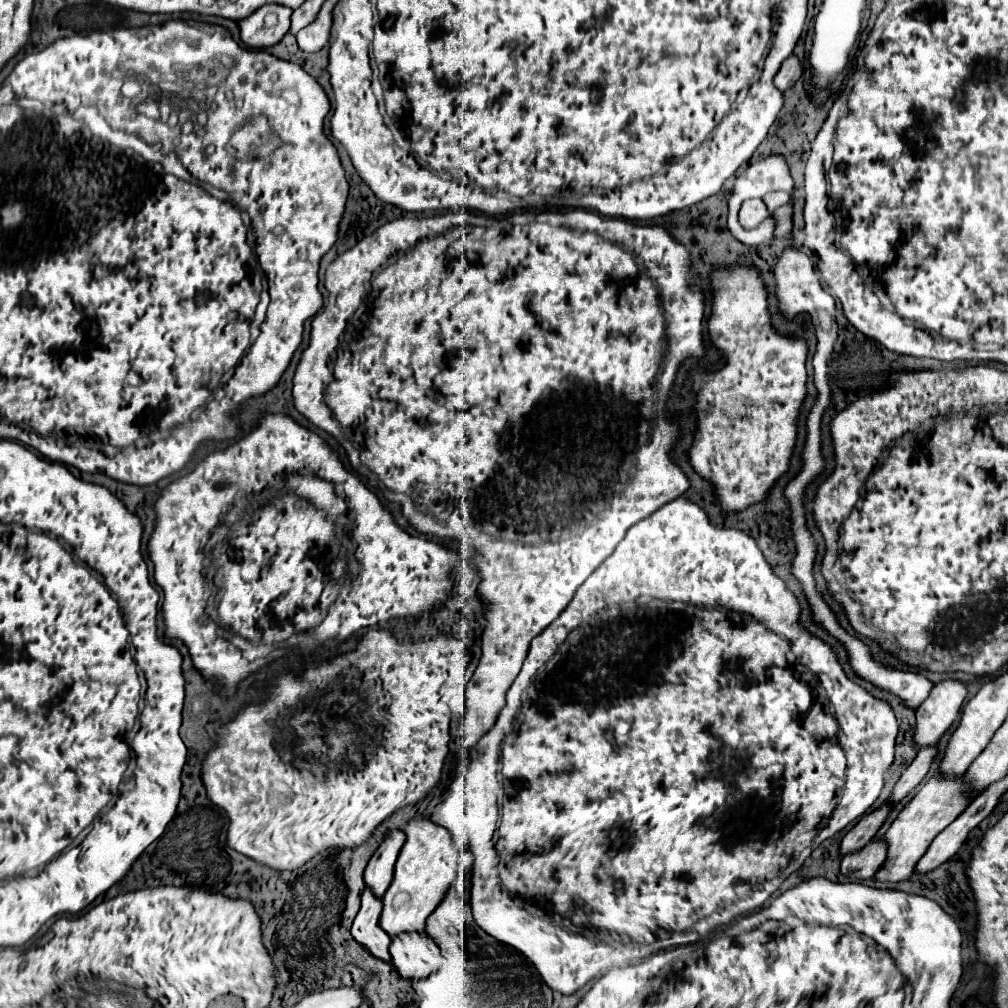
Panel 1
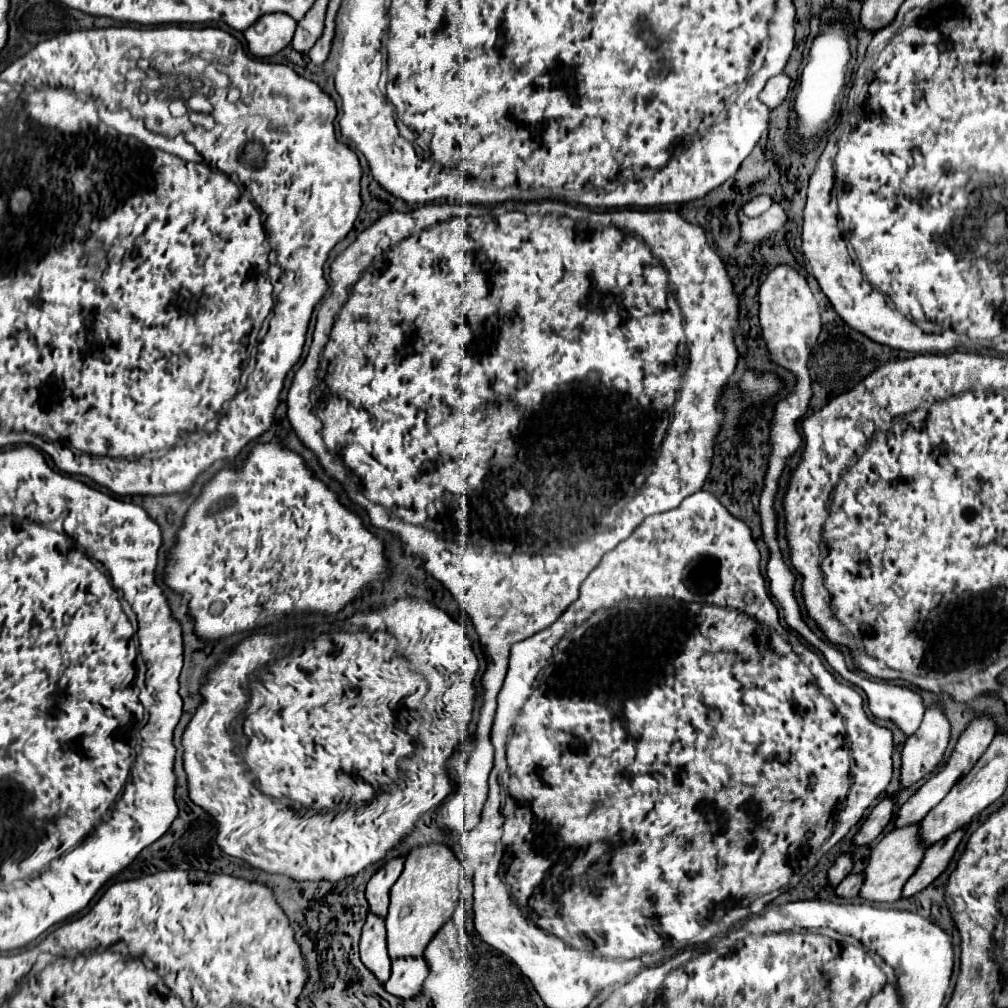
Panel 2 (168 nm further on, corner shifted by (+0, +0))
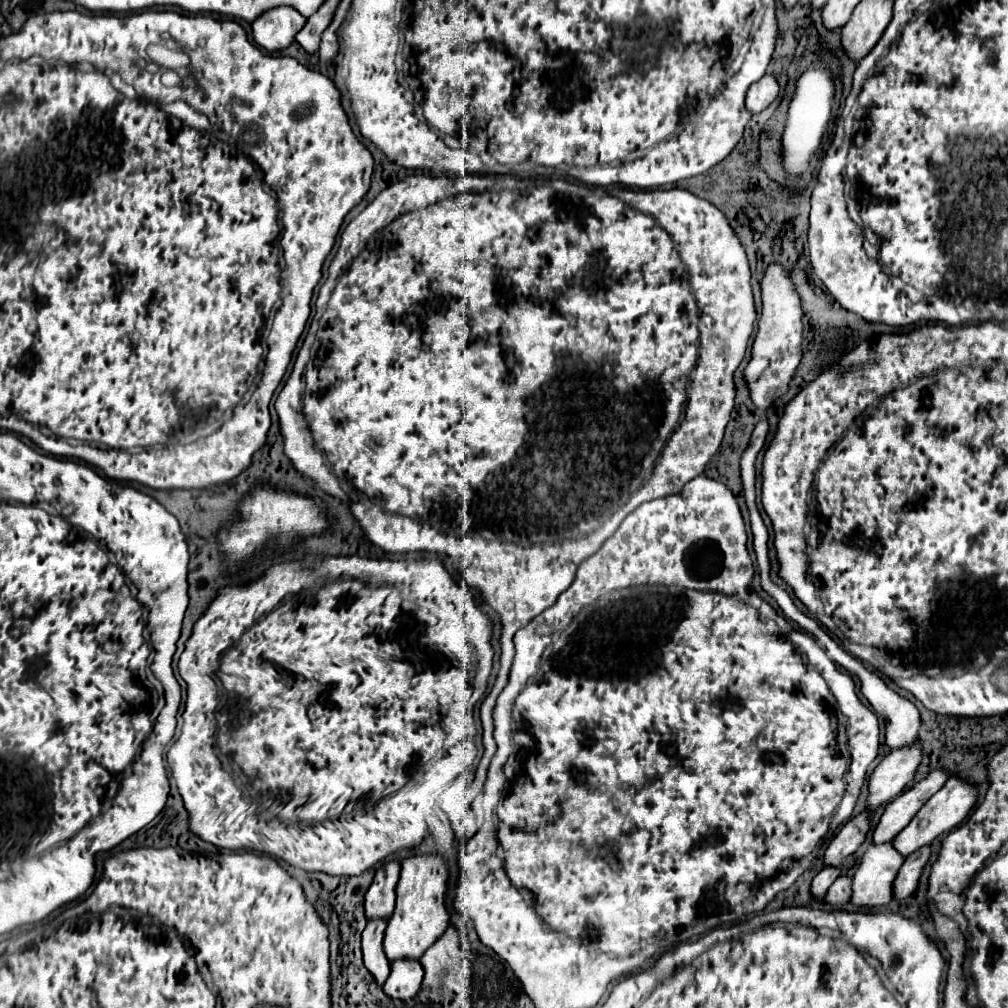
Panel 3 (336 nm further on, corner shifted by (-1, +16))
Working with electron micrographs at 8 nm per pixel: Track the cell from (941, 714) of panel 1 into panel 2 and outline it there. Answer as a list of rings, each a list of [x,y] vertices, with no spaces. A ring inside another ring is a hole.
[[[932,704],[924,712],[924,720],[904,744],[900,786],[908,788],[928,776],[944,758],[950,740],[950,722],[940,704]]]

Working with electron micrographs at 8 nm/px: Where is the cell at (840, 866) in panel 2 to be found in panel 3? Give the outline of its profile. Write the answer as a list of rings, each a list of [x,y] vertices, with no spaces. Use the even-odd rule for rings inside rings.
[[[823,868],[823,870],[813,878],[813,882],[811,882],[811,896],[823,900],[825,894],[827,894],[827,890],[829,890],[829,886],[835,882],[837,876],[839,876],[839,870],[837,870],[837,868]]]

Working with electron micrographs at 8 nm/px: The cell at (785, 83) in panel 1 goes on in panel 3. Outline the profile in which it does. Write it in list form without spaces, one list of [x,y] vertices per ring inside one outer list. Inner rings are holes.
[[[763,76],[759,82],[751,84],[747,98],[745,98],[745,106],[751,114],[759,114],[761,110],[765,110],[779,94],[779,84],[775,80],[775,76]]]

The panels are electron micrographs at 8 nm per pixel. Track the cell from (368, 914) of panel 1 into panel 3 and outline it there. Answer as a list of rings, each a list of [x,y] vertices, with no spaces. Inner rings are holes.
[[[371,920],[367,922],[367,928],[361,934],[361,950],[363,950],[363,962],[365,968],[371,972],[375,982],[379,986],[385,984],[389,976],[389,962],[383,952],[383,932],[387,928],[385,920]]]

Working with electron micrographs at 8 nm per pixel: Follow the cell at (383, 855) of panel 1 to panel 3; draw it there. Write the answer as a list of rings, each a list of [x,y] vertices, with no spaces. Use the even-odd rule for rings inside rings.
[[[387,862],[383,870],[377,870],[375,880],[365,894],[365,916],[367,920],[389,920],[395,908],[395,886],[399,880],[399,862]]]

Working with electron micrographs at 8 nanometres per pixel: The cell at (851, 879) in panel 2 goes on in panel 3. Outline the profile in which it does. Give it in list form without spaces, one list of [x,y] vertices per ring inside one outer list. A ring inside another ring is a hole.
[[[839,876],[833,886],[829,888],[827,896],[825,896],[825,904],[829,906],[841,906],[847,904],[851,900],[851,878],[847,876]]]

